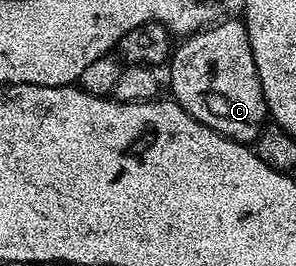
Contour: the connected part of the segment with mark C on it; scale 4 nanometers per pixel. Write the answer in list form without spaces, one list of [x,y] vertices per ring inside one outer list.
[[[237,19],[211,25],[188,34],[182,40],[185,42],[182,45],[180,42],[172,50],[167,62],[167,89],[173,92],[170,93],[172,100],[199,123],[219,131],[232,141],[256,142],[267,124],[267,110],[245,22]]]

